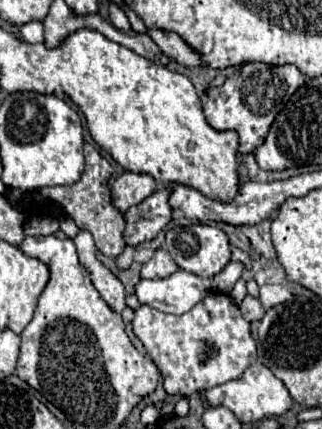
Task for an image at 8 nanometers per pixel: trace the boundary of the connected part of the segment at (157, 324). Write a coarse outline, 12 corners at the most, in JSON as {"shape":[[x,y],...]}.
{"shape":[[225,293],[183,315],[149,305],[133,331],[167,395],[239,379],[257,359]]}

